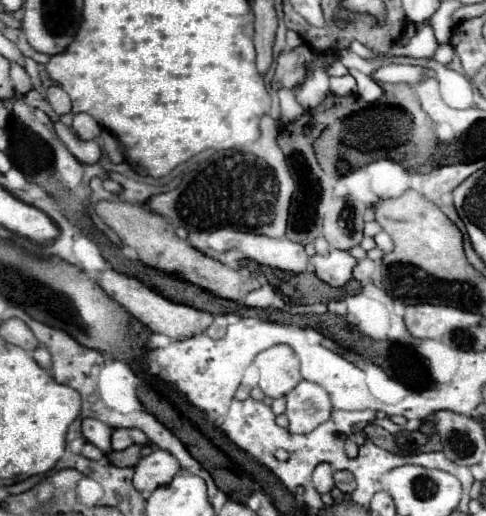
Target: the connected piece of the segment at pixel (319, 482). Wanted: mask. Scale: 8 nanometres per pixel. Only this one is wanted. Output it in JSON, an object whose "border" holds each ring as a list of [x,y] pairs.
{"border":[[[322,462],[320,466],[316,466],[314,470],[314,488],[318,492],[330,492],[334,488],[334,480],[332,480],[332,466],[328,466],[326,462]]]}

